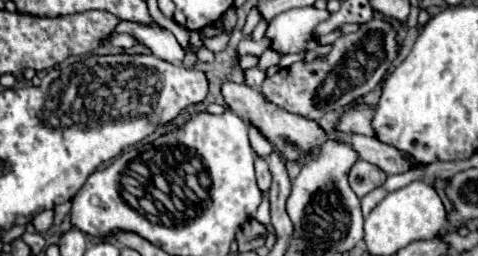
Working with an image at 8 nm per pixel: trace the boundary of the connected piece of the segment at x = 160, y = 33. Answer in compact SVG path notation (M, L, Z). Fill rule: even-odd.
M120 20L120 24L116 24L116 32L134 36L140 44L148 46L154 56L172 64L182 64L186 56L186 50L178 44L174 34L158 24L132 24L130 20Z

